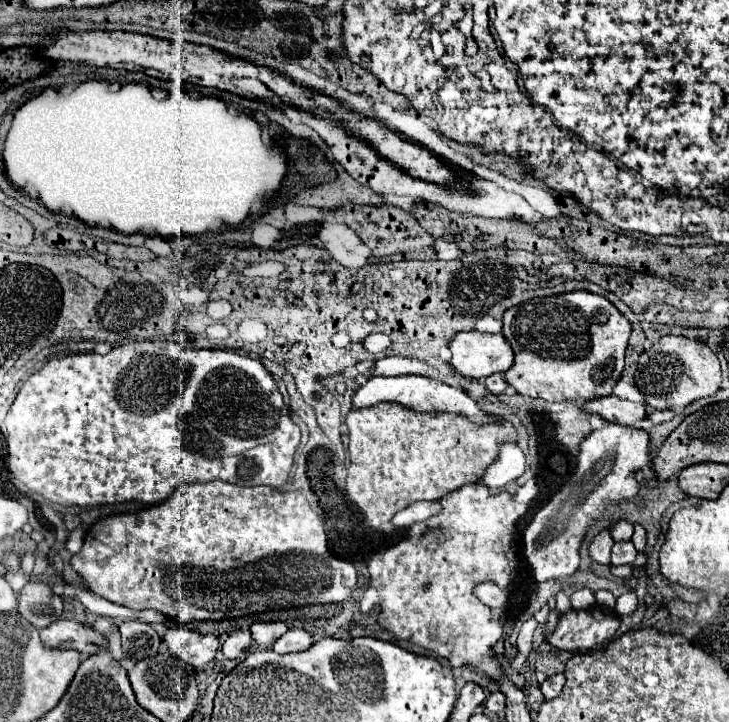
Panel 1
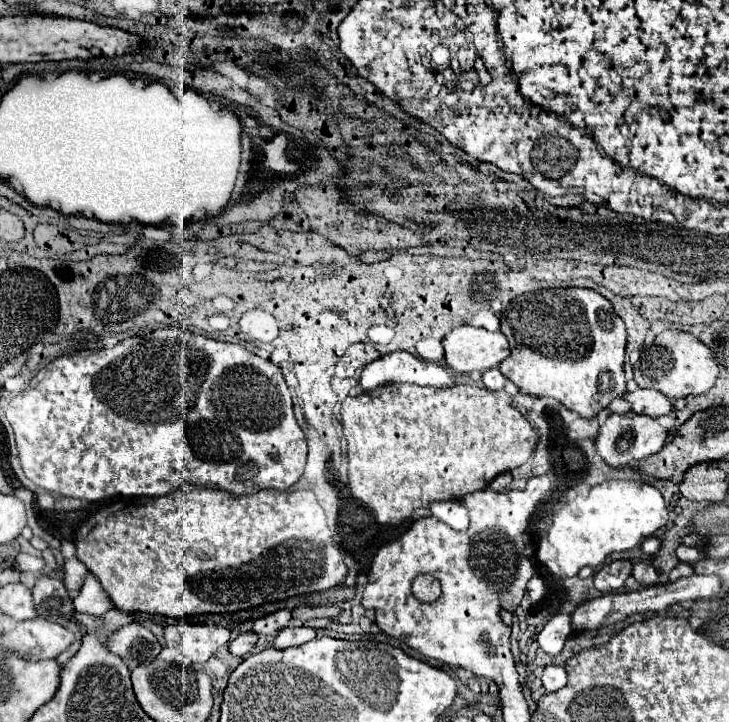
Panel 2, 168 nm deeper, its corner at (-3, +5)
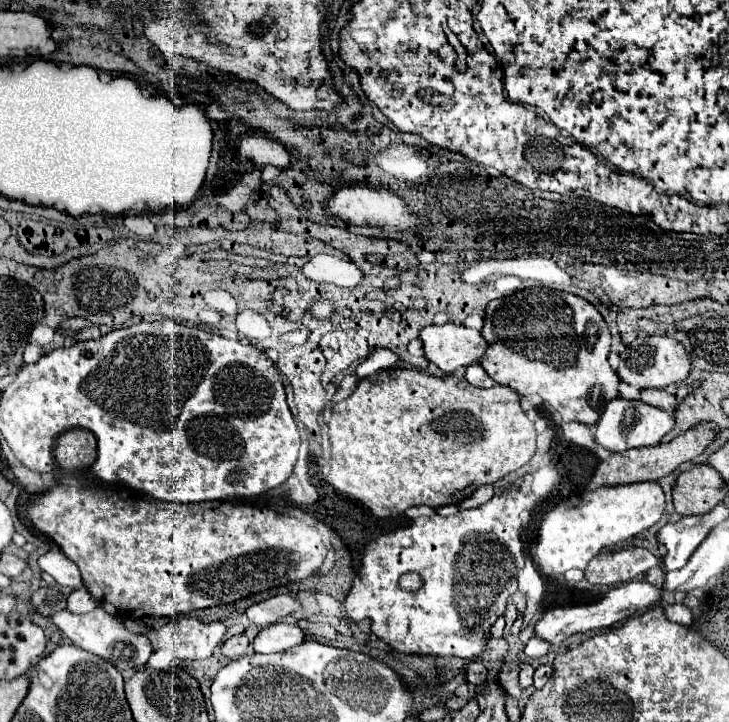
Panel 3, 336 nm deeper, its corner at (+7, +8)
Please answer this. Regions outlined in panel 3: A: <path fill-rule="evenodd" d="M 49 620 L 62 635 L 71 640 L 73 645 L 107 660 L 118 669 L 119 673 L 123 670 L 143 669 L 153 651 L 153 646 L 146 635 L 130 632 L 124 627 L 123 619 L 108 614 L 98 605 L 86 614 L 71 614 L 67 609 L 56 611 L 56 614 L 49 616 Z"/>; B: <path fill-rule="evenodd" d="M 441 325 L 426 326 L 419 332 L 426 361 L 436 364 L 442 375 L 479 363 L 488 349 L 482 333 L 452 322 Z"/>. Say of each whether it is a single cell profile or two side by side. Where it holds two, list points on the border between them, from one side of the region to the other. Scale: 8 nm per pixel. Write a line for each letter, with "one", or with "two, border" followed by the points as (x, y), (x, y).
A: one
B: one

